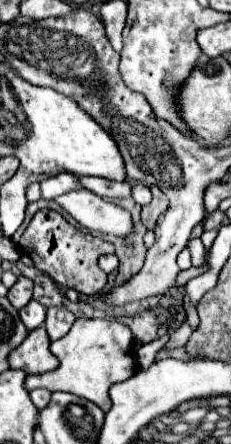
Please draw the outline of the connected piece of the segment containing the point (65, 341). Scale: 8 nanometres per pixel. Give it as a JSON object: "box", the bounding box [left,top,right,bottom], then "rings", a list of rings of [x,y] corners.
{"box":[25,319,137,411],"rings":[[[77,319],[71,331],[51,343],[51,353],[59,359],[59,367],[43,375],[27,375],[25,387],[49,389],[49,391],[67,391],[77,397],[89,399],[99,405],[103,411],[111,407],[109,387],[117,381],[129,379],[137,373],[137,361],[133,351],[133,333],[127,325],[109,319]]]}

